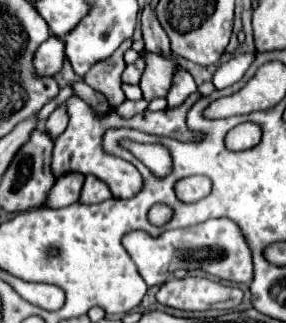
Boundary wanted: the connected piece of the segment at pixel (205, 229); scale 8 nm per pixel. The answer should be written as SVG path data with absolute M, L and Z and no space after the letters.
M217 218L207 220L203 224L183 228L183 230L167 230L161 236L153 238L147 232L135 230L123 238L123 248L135 262L139 274L147 284L163 284L173 270L205 270L217 278L249 284L253 280L253 260L251 250L247 250L243 232L237 228L233 220Z

